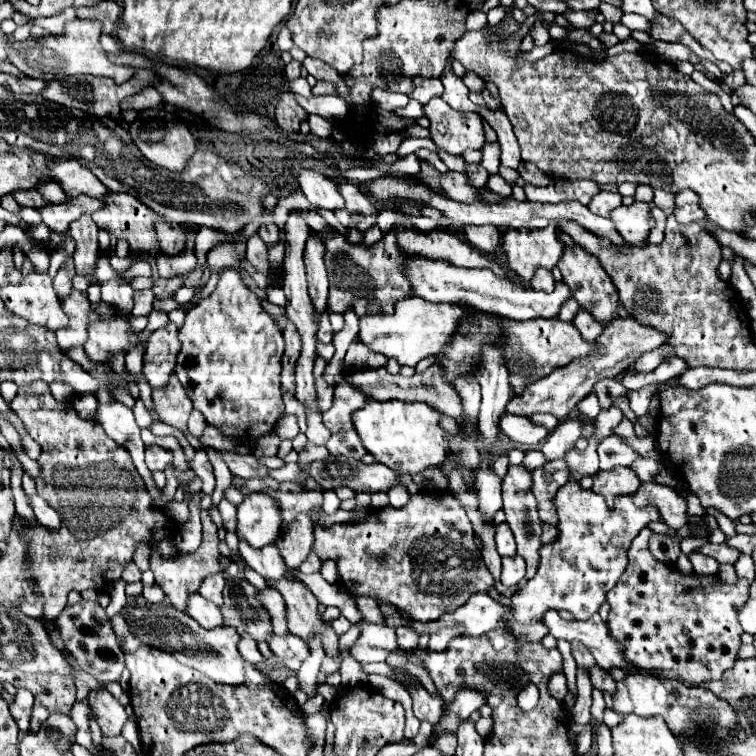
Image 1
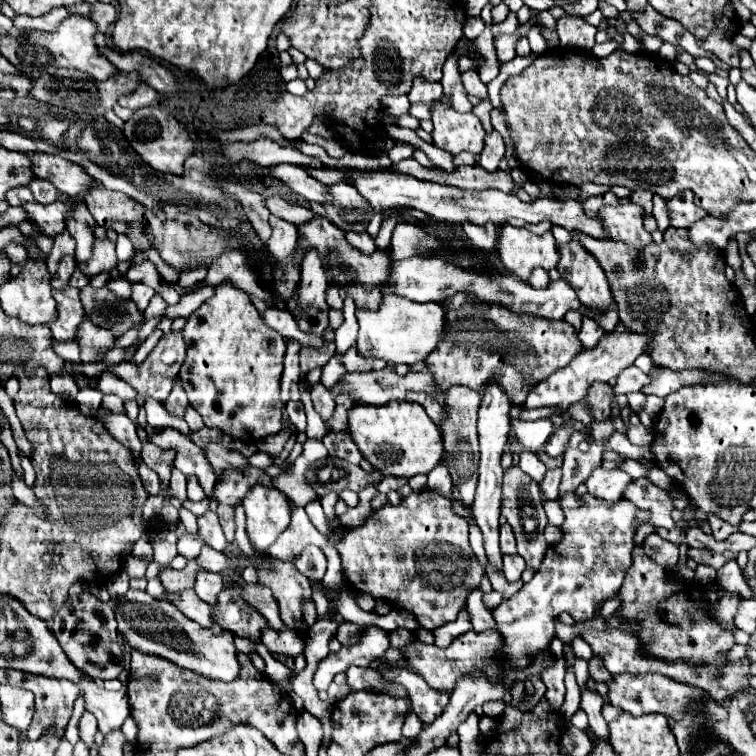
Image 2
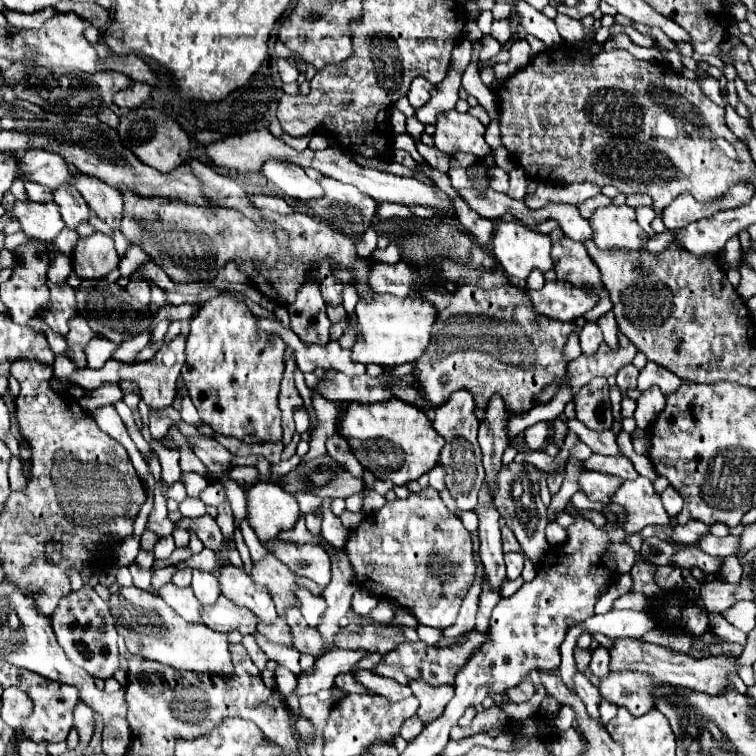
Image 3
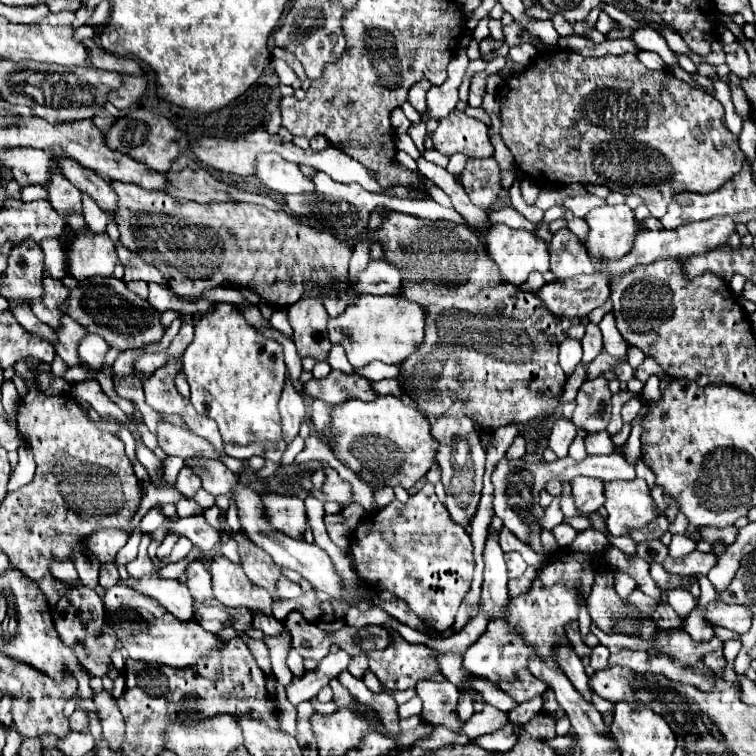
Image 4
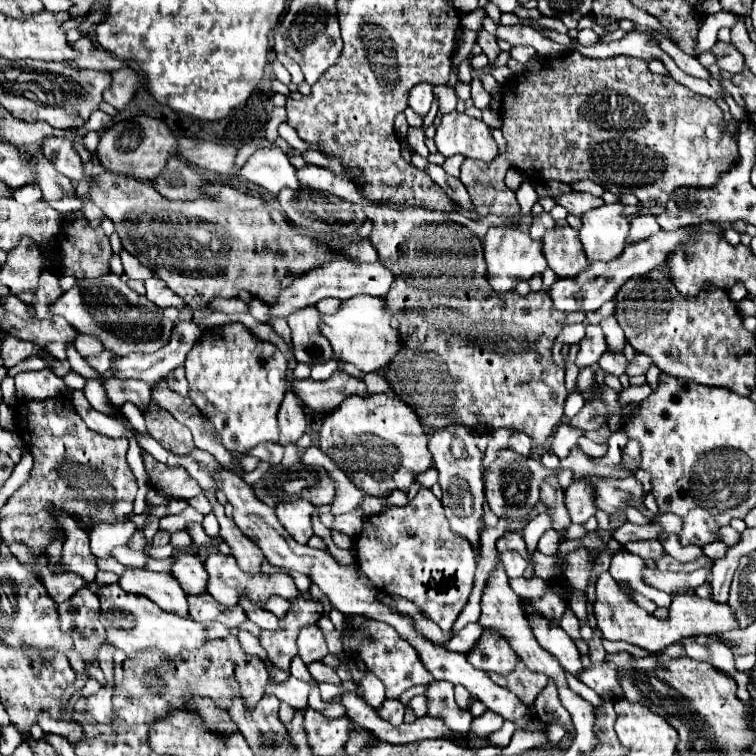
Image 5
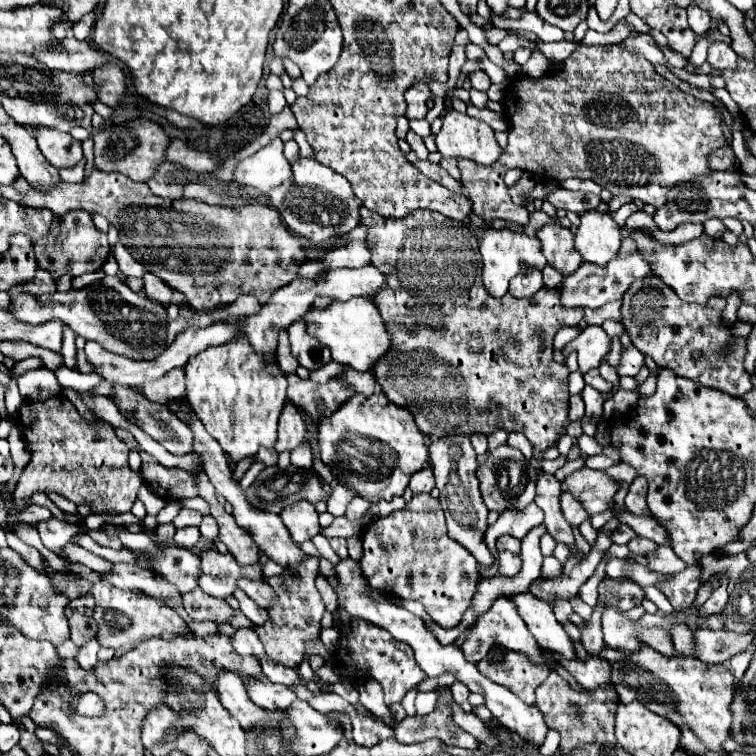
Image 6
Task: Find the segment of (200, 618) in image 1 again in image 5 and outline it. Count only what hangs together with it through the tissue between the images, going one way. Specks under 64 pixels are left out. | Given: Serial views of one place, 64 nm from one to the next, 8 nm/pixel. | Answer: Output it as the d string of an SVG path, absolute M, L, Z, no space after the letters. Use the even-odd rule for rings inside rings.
M126 568L118 582L126 592L142 594L154 600L166 612L186 618L188 616L188 594L180 588L180 582L172 574L150 572L140 568Z

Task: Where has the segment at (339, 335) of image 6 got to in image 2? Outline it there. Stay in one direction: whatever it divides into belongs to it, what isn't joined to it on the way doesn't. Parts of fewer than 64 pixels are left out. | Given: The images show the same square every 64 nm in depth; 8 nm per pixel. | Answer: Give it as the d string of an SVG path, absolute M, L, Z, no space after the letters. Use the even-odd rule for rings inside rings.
M384 294L382 306L378 310L358 310L356 316L360 324L358 332L360 354L410 366L420 360L426 360L428 354L438 348L448 324L446 310L442 304L414 302L396 294Z

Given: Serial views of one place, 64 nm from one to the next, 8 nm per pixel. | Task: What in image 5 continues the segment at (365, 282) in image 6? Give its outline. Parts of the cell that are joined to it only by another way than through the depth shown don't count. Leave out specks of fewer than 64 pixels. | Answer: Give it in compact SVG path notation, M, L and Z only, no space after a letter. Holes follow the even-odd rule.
M350 260L344 262L328 262L320 268L314 268L310 272L306 272L302 278L294 280L294 284L290 284L282 294L280 300L270 308L270 320L276 316L290 316L292 312L316 304L322 298L340 298L340 300L348 300L352 296L360 296L360 294L368 294L368 296L386 296L390 286L394 284L396 276L392 276L392 272L382 266L380 262L374 264L352 264Z

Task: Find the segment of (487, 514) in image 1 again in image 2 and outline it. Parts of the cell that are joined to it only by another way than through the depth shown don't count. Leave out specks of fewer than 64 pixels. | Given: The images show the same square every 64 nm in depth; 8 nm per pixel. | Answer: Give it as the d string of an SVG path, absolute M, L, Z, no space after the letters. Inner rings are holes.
M488 382L484 390L484 398L478 410L478 436L480 436L480 466L478 466L478 486L476 486L476 500L472 504L476 524L480 526L484 534L484 548L488 560L502 568L502 554L498 548L498 518L500 518L500 490L502 490L502 468L500 468L500 456L504 452L504 444L508 442L510 434L510 400L508 394L500 388L498 382Z

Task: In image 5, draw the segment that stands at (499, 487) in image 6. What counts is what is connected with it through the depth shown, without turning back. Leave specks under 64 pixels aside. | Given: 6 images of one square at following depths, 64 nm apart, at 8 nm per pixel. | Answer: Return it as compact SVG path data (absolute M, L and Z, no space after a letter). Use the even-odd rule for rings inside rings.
M508 448L501 450L497 459L484 472L484 490L486 490L486 502L488 502L490 510L498 518L528 524L530 514L540 500L540 484L550 474L556 474L556 470L548 470L546 466L542 466L542 462L538 462L534 458L522 458Z

